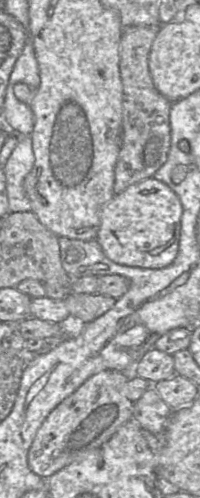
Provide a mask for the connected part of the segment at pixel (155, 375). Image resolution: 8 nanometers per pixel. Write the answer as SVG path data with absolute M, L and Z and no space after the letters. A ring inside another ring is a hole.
M155 347L146 352L136 365L127 371L129 379L139 376L151 384L167 380L175 374L173 356Z

